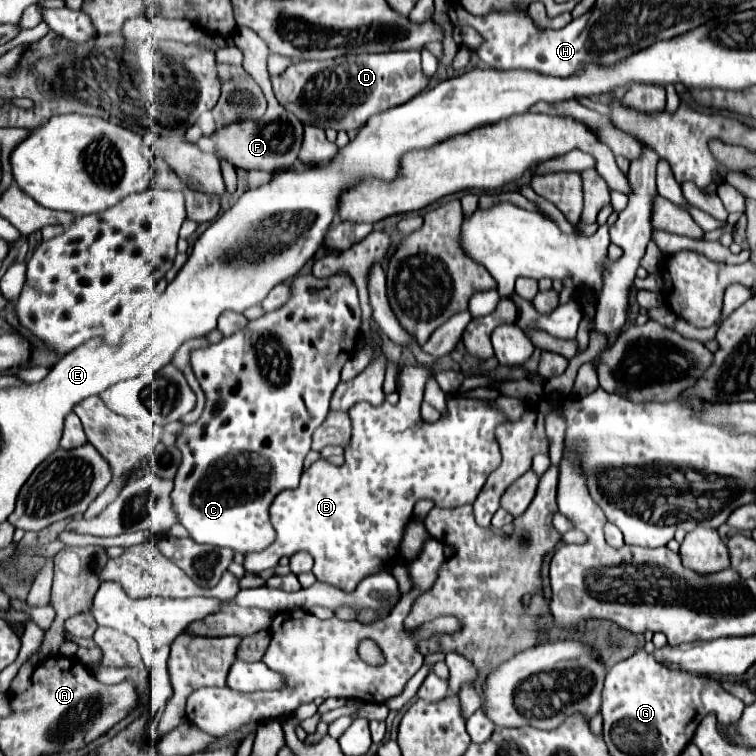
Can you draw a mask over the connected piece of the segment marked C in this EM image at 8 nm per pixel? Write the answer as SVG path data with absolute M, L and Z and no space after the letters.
M337 273L327 279L317 279L313 275L297 275L289 283L289 289L291 289L291 297L283 307L279 307L271 313L265 313L261 319L249 321L249 325L245 329L233 333L227 339L221 339L217 345L211 345L207 351L191 353L191 365L197 375L197 381L201 383L201 389L207 395L207 403L205 403L205 409L203 409L203 415L199 417L199 421L185 425L185 429L177 435L177 449L183 453L183 461L175 475L175 489L171 493L171 501L173 501L173 513L177 513L177 523L183 525L189 531L191 539L197 543L229 547L239 553L261 551L273 543L275 531L269 523L267 509L279 491L295 489L299 485L299 477L303 473L303 459L311 449L313 431L323 423L323 419L329 411L329 401L331 401L333 389L339 383L341 367L353 357L353 353L357 349L357 337L361 335L361 307L359 307L357 287L349 275Z

